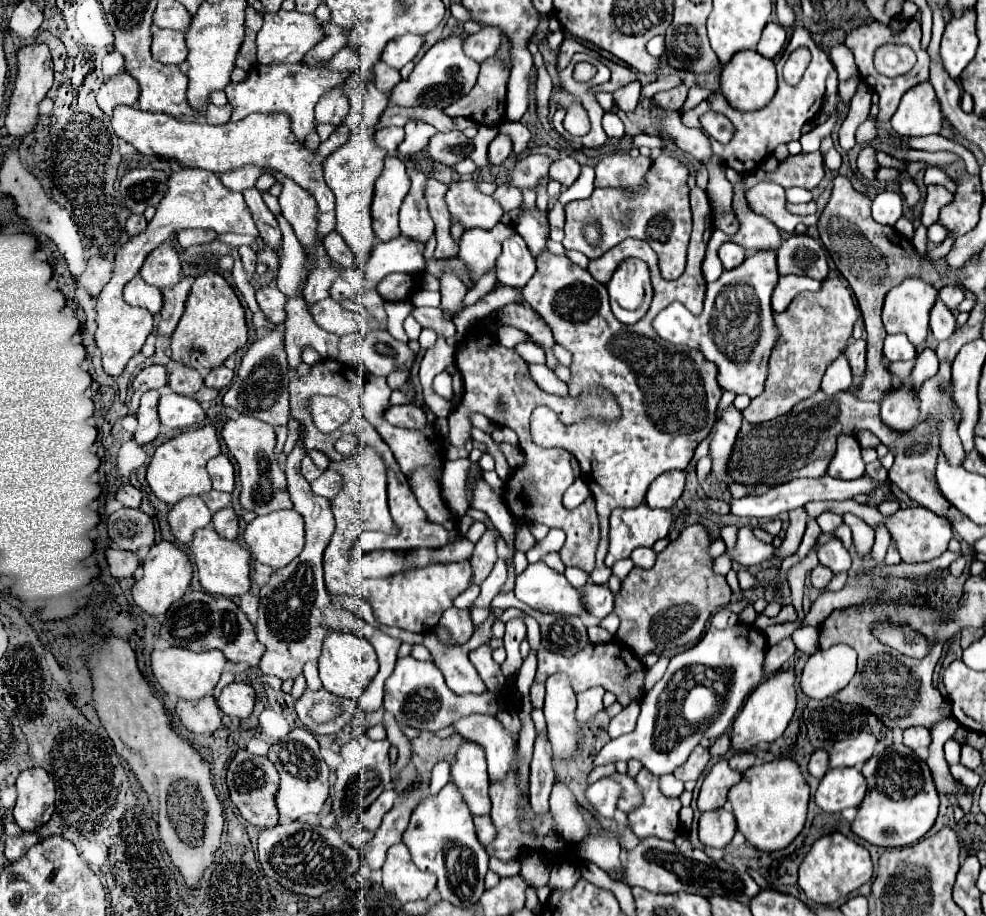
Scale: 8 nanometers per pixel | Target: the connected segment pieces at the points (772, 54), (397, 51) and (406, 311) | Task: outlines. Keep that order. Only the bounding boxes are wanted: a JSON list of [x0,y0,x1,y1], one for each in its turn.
[[757,21,787,59],[381,35,423,71],[384,302,413,341]]

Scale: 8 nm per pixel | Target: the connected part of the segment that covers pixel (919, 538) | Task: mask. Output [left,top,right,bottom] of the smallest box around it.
[805,501,953,563]

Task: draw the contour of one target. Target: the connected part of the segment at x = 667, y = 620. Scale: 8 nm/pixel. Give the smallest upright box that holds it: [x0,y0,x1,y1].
[615,523,729,659]

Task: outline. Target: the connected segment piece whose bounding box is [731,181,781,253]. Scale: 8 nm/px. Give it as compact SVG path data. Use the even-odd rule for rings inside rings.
M743 181L735 185L733 213L739 221L739 231L731 235L731 241L741 243L747 249L747 253L753 253L759 249L779 249L781 247L779 229L767 217L757 215L749 209L749 203L743 193Z

